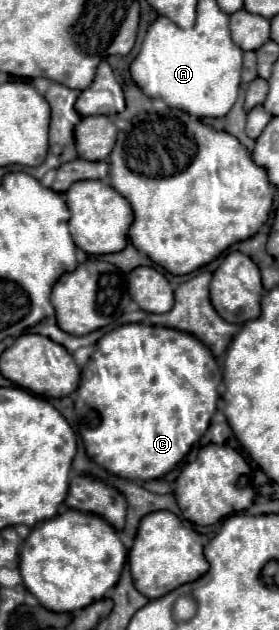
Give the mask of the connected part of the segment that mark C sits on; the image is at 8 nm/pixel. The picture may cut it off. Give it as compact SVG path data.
M123 324L107 332L81 370L81 384L75 400L79 434L87 456L119 478L143 482L163 478L186 459L191 446L205 434L209 420L217 410L219 384L221 370L217 368L213 354L187 332L151 324Z

